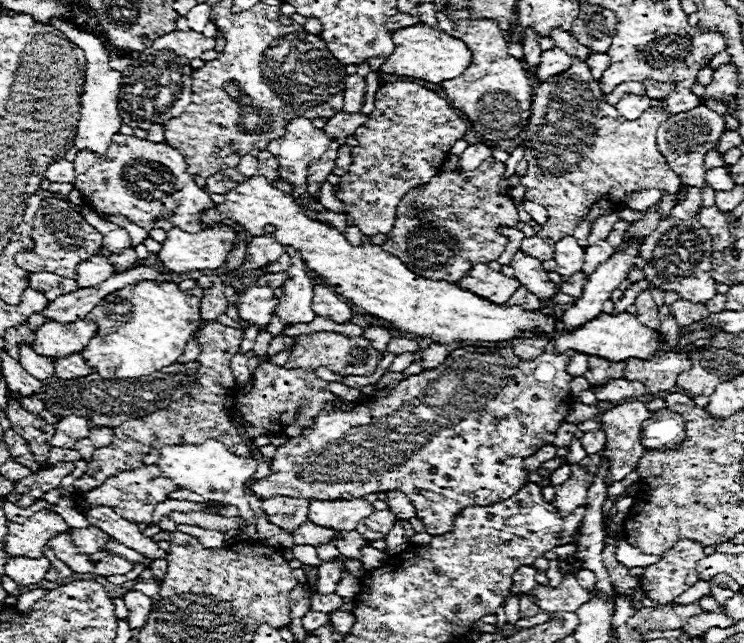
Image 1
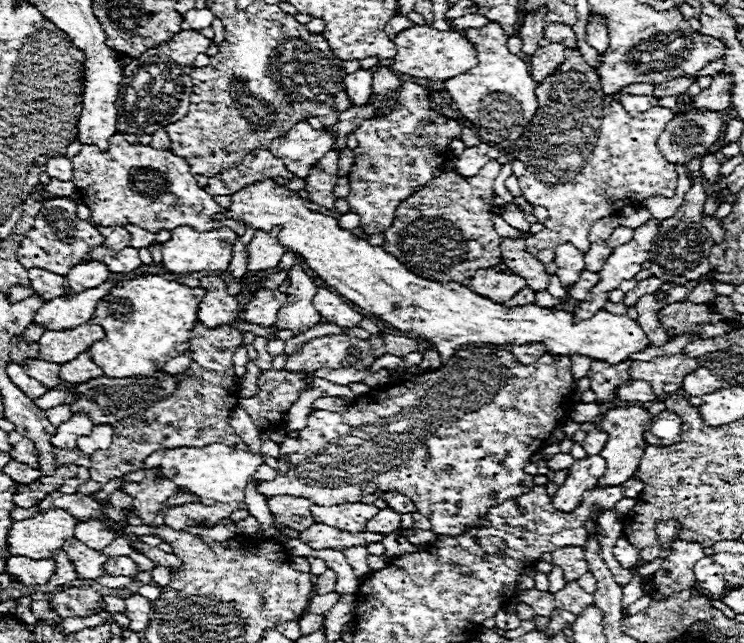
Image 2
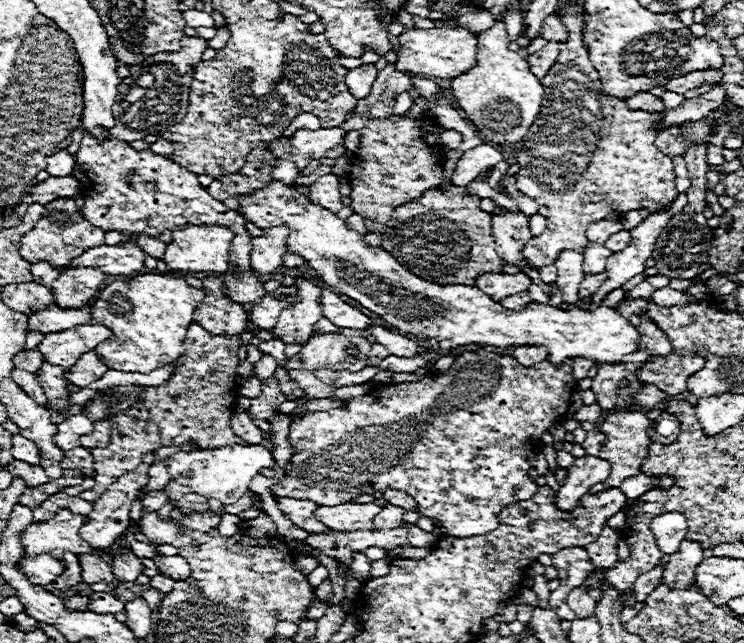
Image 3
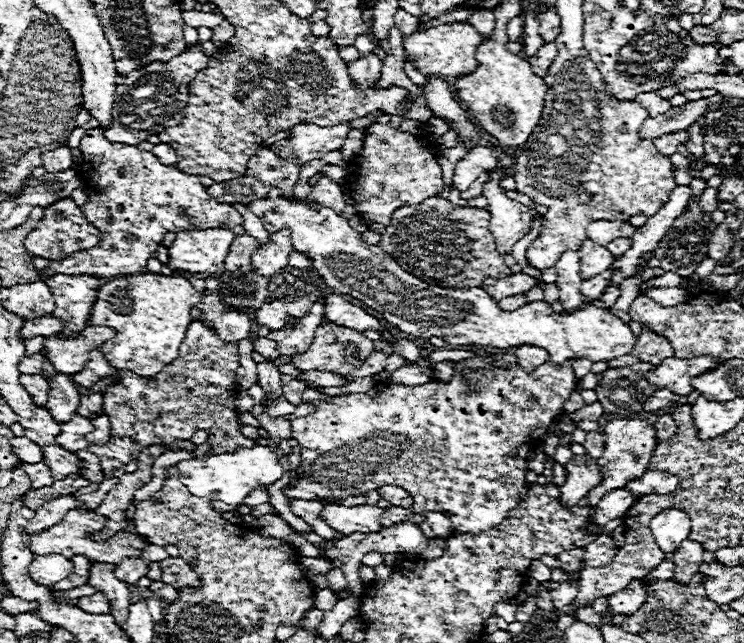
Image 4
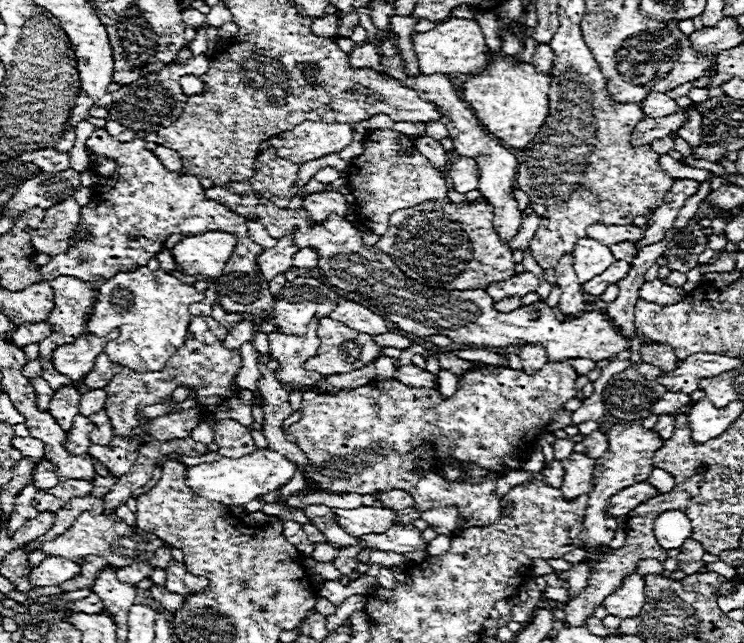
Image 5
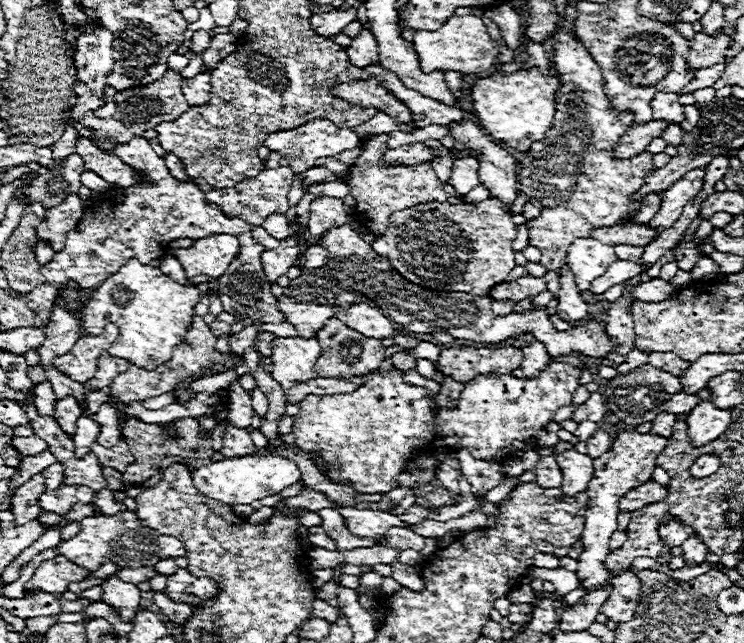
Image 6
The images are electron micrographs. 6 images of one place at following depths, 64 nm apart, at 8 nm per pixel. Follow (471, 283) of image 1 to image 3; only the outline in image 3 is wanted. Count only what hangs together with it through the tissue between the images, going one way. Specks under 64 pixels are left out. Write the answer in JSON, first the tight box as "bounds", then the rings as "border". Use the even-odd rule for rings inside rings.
{"bounds":[476,272,532,300],"border":[[[518,272],[518,274],[482,274],[476,280],[476,288],[480,288],[484,294],[492,296],[492,300],[502,300],[506,296],[518,294],[528,290],[532,284],[532,280]]]}

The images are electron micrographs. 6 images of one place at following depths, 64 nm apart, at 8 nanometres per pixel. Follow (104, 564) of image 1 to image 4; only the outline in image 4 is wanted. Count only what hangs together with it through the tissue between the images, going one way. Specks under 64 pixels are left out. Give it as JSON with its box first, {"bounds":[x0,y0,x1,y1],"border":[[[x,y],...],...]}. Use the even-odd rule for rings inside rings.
{"bounds":[116,558,148,584],"border":[[[126,558],[120,566],[116,566],[116,576],[120,576],[120,580],[126,580],[128,584],[136,584],[142,576],[148,574],[148,564],[144,560],[134,560],[134,558]]]}

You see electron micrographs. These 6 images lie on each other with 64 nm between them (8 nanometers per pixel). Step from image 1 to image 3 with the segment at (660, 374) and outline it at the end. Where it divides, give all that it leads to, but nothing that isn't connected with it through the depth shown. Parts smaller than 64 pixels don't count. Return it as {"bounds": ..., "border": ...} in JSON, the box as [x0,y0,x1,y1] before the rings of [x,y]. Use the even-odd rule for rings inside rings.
{"bounds":[636,354,704,394],"border":[[[678,354],[660,356],[654,362],[646,362],[644,368],[636,374],[646,384],[656,384],[668,394],[684,394],[688,390],[688,376],[704,368],[704,358],[688,358]]]}

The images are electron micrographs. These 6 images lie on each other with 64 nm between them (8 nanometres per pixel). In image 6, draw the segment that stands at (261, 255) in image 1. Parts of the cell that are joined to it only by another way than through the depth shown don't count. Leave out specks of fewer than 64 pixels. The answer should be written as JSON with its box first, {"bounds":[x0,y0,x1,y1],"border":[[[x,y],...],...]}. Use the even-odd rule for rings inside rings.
{"bounds":[262,236,300,284],"border":[[[288,236],[282,240],[284,244],[276,250],[264,250],[262,252],[262,268],[266,272],[266,278],[270,284],[274,284],[280,276],[288,272],[288,268],[296,262],[300,248],[298,248],[298,238]]]}

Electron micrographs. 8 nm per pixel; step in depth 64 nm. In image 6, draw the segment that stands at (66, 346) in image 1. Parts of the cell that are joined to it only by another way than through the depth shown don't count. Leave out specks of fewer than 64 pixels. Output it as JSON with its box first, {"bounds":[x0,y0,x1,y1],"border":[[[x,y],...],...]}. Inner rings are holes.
{"bounds":[54,324,120,384],"border":[[[108,324],[100,336],[82,336],[68,354],[54,358],[54,366],[70,380],[86,384],[98,372],[100,354],[108,350],[118,336],[120,330],[116,330],[114,324]]]}

